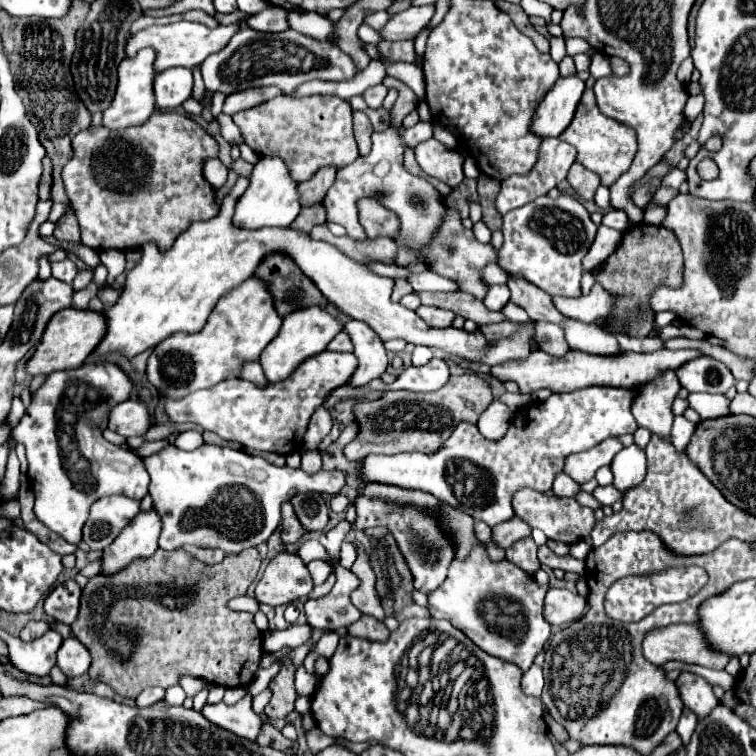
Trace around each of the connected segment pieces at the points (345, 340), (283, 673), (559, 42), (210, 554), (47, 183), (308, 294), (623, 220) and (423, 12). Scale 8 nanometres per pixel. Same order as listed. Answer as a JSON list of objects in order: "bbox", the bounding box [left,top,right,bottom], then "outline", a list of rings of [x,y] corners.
[{"bbox":[327,332,353,352],"outline":[[[345,332],[337,334],[337,336],[335,336],[335,340],[333,340],[327,348],[329,348],[329,350],[335,350],[335,352],[353,352],[351,338],[349,338]]]},{"bbox":[265,660,297,718],"outline":[[[287,660],[281,666],[279,674],[269,682],[269,688],[273,692],[269,704],[265,706],[265,714],[269,718],[285,718],[289,712],[295,710],[297,692],[293,686],[293,672],[295,672],[295,666],[291,660]]]},{"bbox":[551,36,567,62],"outline":[[[559,36],[559,38],[551,38],[551,58],[555,60],[555,62],[559,62],[567,52],[565,52],[565,38],[563,36]]]},{"bbox":[183,546,225,564],"outline":[[[183,546],[183,548],[205,564],[219,564],[225,558],[225,554],[219,550],[203,550],[203,548],[195,548],[195,546]]]},{"bbox":[39,158,53,200],"outline":[[[45,158],[43,160],[43,178],[41,178],[41,184],[39,184],[39,198],[41,200],[51,200],[51,180],[53,180],[53,176],[51,176],[51,160],[49,158]]]},{"bbox":[255,254,351,322],"outline":[[[281,254],[267,256],[259,264],[255,276],[267,280],[267,284],[271,286],[279,316],[287,316],[289,312],[297,308],[305,308],[309,304],[327,304],[329,312],[331,314],[335,312],[339,320],[343,322],[351,320],[343,312],[335,310],[335,306],[325,300],[325,296],[315,288],[315,284],[287,256],[281,256]]]},{"bbox":[601,209,629,231],"outline":[[[613,209],[604,214],[601,224],[622,231],[626,228],[628,221],[629,219],[624,211]]]},{"bbox":[381,4,435,40],"outline":[[[427,4],[427,6],[411,6],[405,12],[395,14],[387,26],[381,30],[381,36],[385,40],[407,40],[407,38],[415,38],[433,18],[435,14],[435,4]]]}]

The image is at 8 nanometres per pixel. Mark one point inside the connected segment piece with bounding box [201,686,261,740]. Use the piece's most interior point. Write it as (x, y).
(241, 719)

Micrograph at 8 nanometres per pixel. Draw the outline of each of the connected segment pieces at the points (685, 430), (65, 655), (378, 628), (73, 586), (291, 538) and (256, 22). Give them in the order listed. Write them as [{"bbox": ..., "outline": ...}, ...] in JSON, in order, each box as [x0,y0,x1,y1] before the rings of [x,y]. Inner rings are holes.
[{"bbox":[671,416,696,452],"outline":[[[675,416],[675,422],[673,422],[673,428],[671,428],[671,442],[673,446],[683,452],[689,444],[689,438],[691,434],[695,432],[696,425],[691,424],[689,420],[685,420],[685,416]]]},{"bbox":[57,638,91,678],"outline":[[[67,638],[67,640],[63,640],[63,644],[57,652],[57,666],[61,668],[61,672],[67,678],[81,676],[91,666],[89,650],[77,638]]]},{"bbox":[347,616,389,640],"outline":[[[361,616],[347,630],[349,630],[349,634],[361,636],[361,638],[367,638],[367,640],[387,640],[389,638],[387,628],[379,620],[375,620],[373,616]]]},{"bbox":[45,580,81,624],"outline":[[[67,580],[47,596],[45,614],[51,616],[55,622],[73,624],[79,614],[79,598],[81,598],[79,584],[75,580]]]},{"bbox":[281,502,307,544],"outline":[[[289,502],[283,504],[281,526],[283,526],[281,528],[281,540],[283,540],[283,544],[293,544],[293,542],[301,540],[307,534],[307,530],[299,524],[299,520],[297,520],[297,516],[295,516],[295,512],[293,512],[293,508],[291,508]]]},{"bbox":[247,6,287,32],"outline":[[[267,6],[265,10],[251,14],[247,18],[247,26],[259,32],[283,32],[287,30],[287,18],[285,18],[285,10],[283,8],[275,8],[275,6]]]}]

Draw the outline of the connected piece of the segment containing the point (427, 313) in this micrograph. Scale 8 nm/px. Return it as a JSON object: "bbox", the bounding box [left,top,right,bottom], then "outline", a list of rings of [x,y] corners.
{"bbox":[417,306,455,328],"outline":[[[419,306],[417,308],[417,314],[427,322],[431,324],[433,328],[447,328],[451,326],[455,314],[449,312],[449,310],[441,310],[441,308],[429,308],[429,306]]]}

